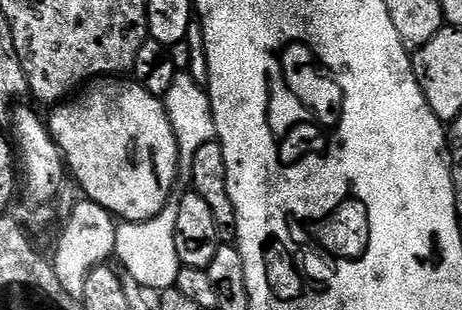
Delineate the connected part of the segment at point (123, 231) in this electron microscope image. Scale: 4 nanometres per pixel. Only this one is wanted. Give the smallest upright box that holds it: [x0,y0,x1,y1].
[115,202,182,294]

